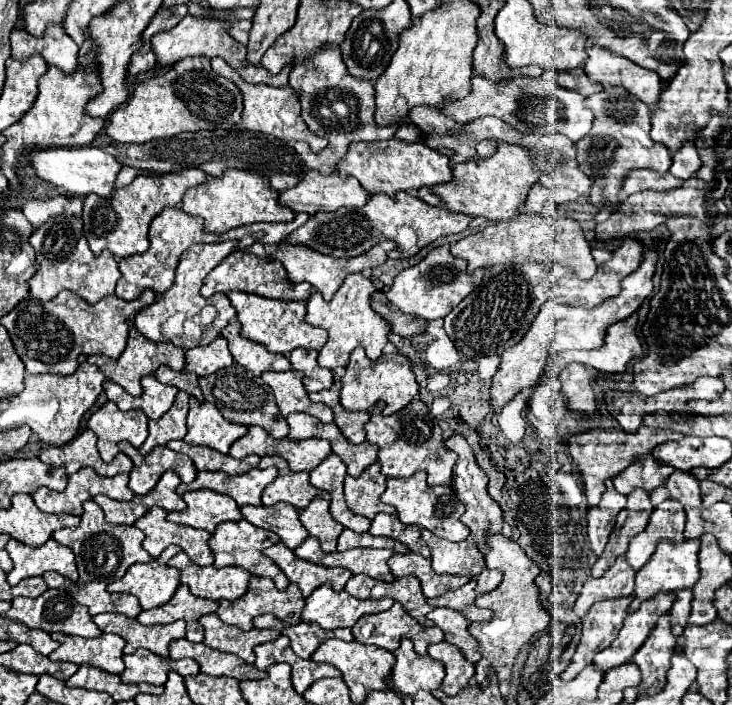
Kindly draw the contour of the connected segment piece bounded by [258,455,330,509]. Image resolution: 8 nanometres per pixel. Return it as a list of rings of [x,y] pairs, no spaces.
[[[278,455],[262,457],[258,469],[266,469],[266,467],[276,467],[278,477],[262,493],[264,505],[274,505],[274,503],[286,501],[286,503],[294,505],[296,509],[304,509],[316,495],[330,501],[330,493],[320,491],[314,485],[310,485],[306,471],[300,471],[300,473],[290,471],[288,463],[282,457],[278,457]]]

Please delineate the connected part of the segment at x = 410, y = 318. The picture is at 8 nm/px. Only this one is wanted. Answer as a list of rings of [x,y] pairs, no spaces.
[[[372,301],[372,309],[384,317],[384,321],[390,325],[392,333],[400,335],[400,337],[410,337],[410,335],[418,335],[424,333],[426,321],[422,321],[420,317],[414,315],[404,315],[402,311],[394,311],[378,301]]]

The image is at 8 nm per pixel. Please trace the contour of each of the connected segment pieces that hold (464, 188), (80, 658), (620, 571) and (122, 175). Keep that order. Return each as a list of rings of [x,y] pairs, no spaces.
[[[496,143],[496,153],[488,159],[474,157],[470,161],[458,163],[452,167],[454,179],[450,183],[442,183],[432,187],[448,211],[464,213],[464,215],[482,215],[490,221],[506,221],[514,219],[520,213],[520,207],[526,201],[526,195],[534,183],[542,177],[542,171],[536,169],[534,157],[530,149],[522,149],[510,143]]]
[[[54,633],[52,639],[60,643],[60,647],[50,655],[52,661],[72,661],[76,665],[94,665],[114,675],[122,675],[122,669],[124,669],[122,637],[102,633],[96,639],[82,639],[74,635]]]
[[[618,557],[618,561],[598,579],[590,577],[580,595],[578,601],[574,605],[574,611],[578,613],[578,617],[584,617],[586,611],[596,603],[596,601],[604,601],[604,599],[612,599],[612,597],[624,597],[624,595],[632,595],[634,593],[634,577],[636,571],[630,569],[630,565],[626,565],[626,557]]]
[[[126,166],[118,174],[114,189],[116,190],[116,189],[119,189],[120,187],[129,185],[134,179],[135,179],[135,169],[132,167]]]

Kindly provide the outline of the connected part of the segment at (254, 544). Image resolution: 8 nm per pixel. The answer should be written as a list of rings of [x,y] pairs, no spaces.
[[[246,519],[242,521],[230,521],[230,523],[222,523],[218,525],[218,531],[212,533],[210,537],[210,547],[214,551],[214,565],[216,567],[228,567],[228,565],[236,565],[236,567],[242,567],[246,569],[250,575],[256,575],[256,577],[270,577],[278,589],[288,589],[290,581],[288,577],[278,569],[278,565],[268,559],[264,555],[262,549],[270,547],[278,543],[278,535],[272,533],[272,531],[266,531],[266,529],[258,529],[256,525],[250,525]]]

